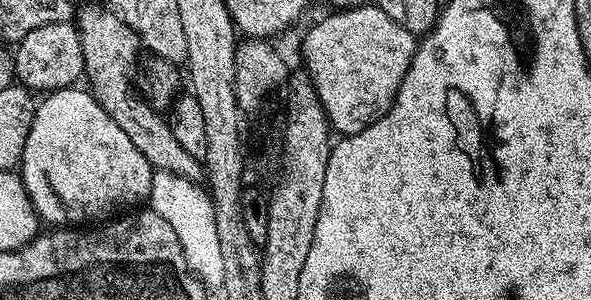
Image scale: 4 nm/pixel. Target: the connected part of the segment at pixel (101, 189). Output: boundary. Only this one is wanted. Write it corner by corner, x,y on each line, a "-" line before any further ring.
80,89
53,90
45,97
48,99
44,103
41,101
37,105
30,136
26,136
26,148
18,167
37,214
45,223
52,222
48,224
56,228
63,227
68,221
72,221
72,224
92,224
95,218
111,219
129,208
147,203
152,187
153,166
138,152
126,132
122,132
122,128
110,120
108,113
96,102
95,96
87,89

